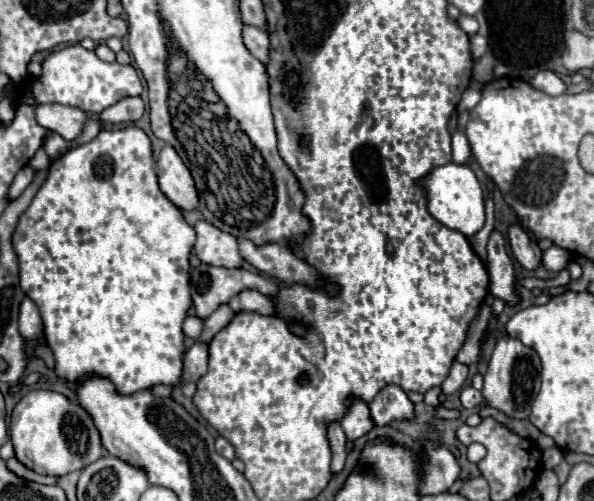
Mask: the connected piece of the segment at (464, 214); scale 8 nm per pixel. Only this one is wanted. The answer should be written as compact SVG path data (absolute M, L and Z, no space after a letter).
M454 161L434 167L426 177L420 179L420 185L426 191L426 207L428 213L438 219L442 225L464 233L466 237L474 237L484 225L484 193L468 165L458 165Z

